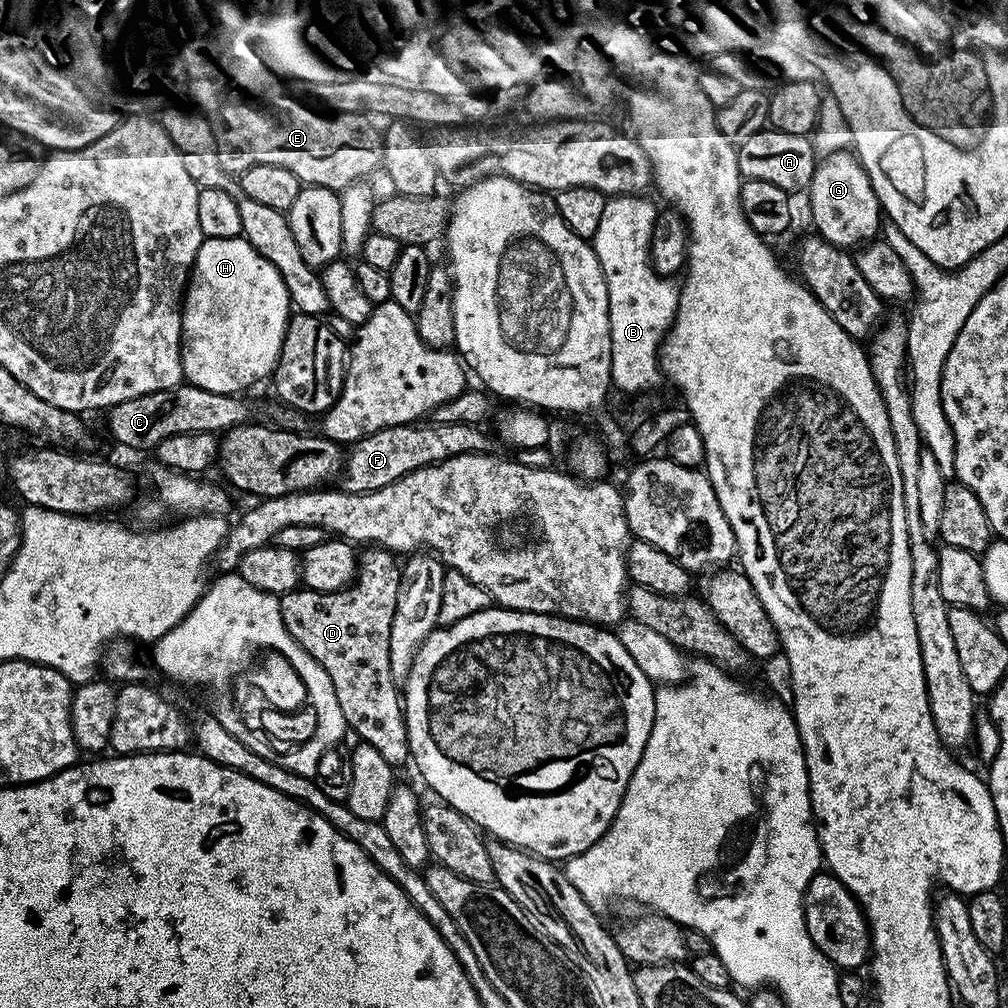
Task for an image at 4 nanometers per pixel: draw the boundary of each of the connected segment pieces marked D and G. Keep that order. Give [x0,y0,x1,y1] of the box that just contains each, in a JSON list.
[[280,546,408,766],[806,151,882,250]]

